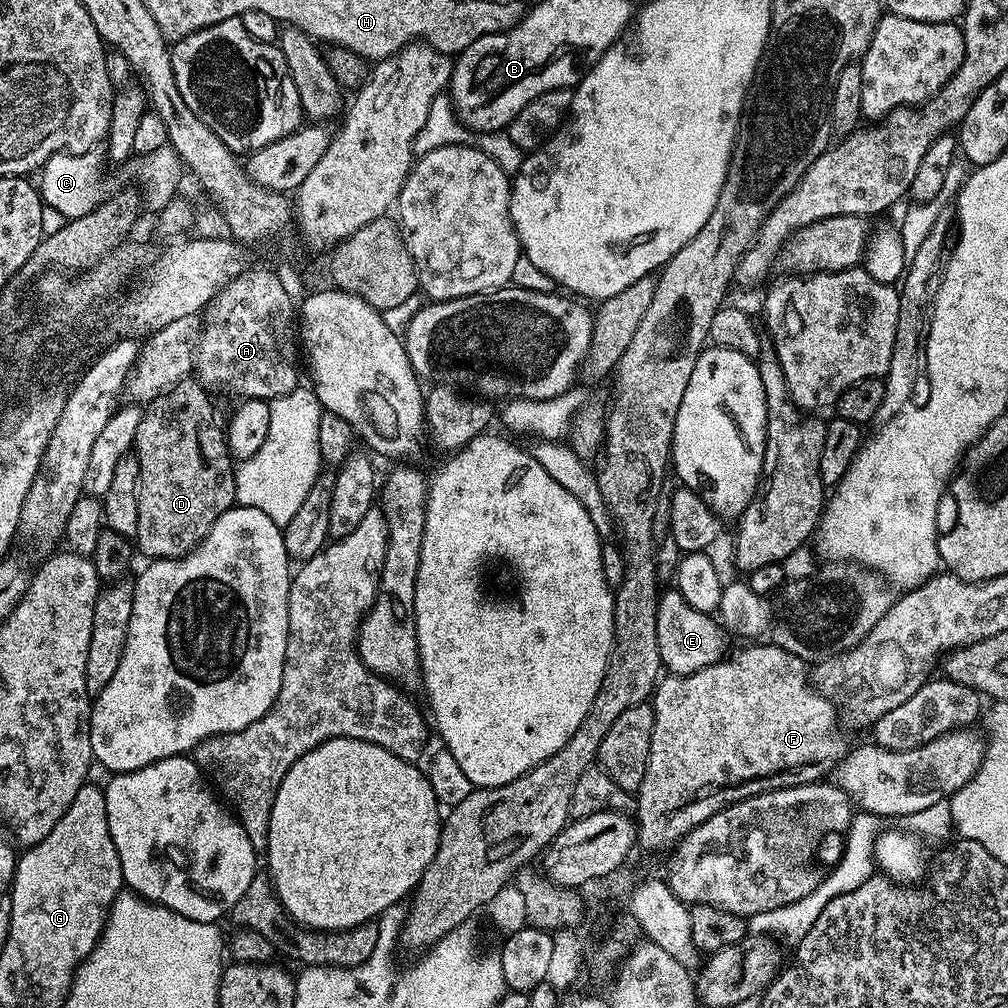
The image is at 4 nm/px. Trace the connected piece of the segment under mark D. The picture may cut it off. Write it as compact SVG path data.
M189 378L178 382L170 389L164 392L158 398L154 398L140 413L138 430L136 431L136 443L134 445L134 455L138 458L140 467L140 489L138 490L138 526L134 537L134 544L137 549L140 548L152 560L175 560L178 556L184 556L191 552L201 540L206 538L208 531L226 514L226 510L236 504L236 473L234 471L234 457L228 451L228 442L225 429L222 424L216 421L216 408L212 405L209 389L205 388L199 380Z

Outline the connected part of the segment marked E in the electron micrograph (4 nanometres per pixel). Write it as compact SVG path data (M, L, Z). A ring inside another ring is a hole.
M671 590L665 596L663 593L659 597L656 625L658 626L660 663L671 675L694 674L706 666L719 664L721 660L725 659L727 652L724 651L728 648L729 640L725 629L709 613L690 606L680 591Z

